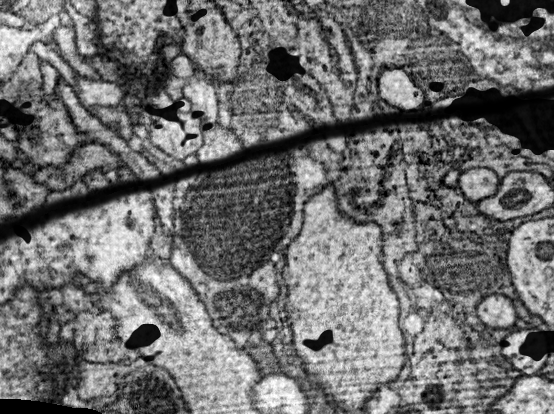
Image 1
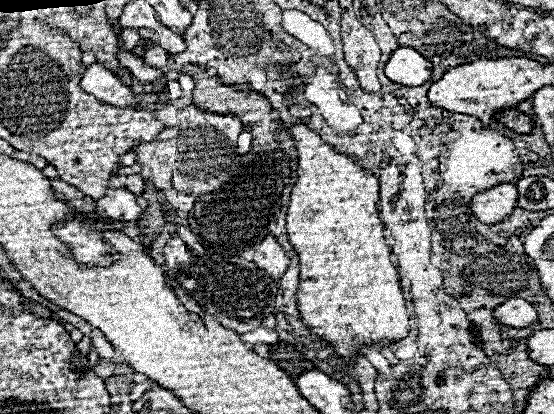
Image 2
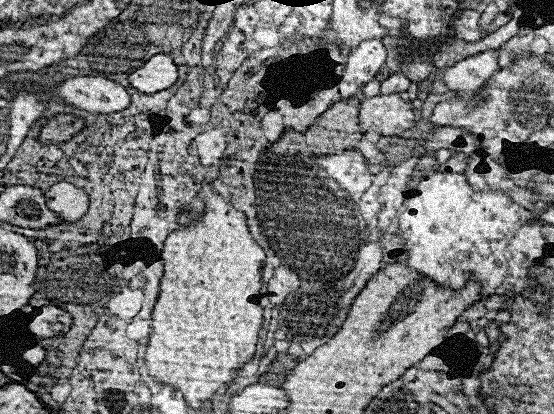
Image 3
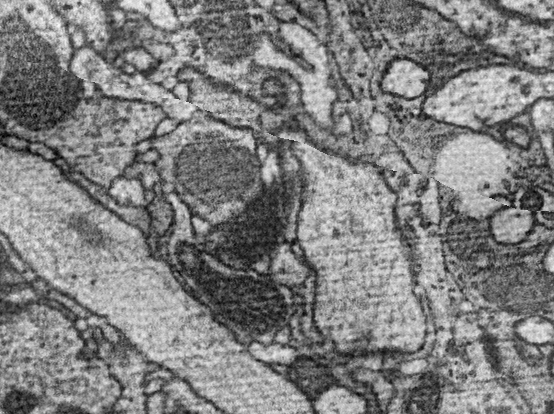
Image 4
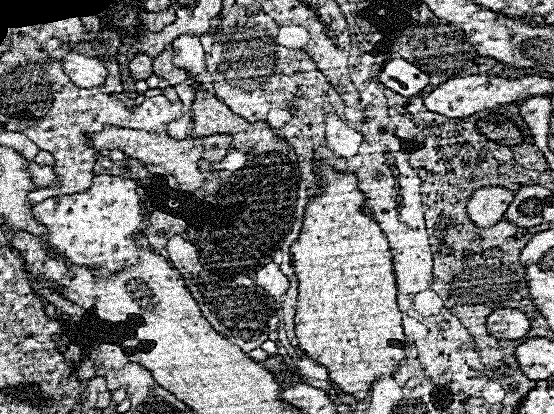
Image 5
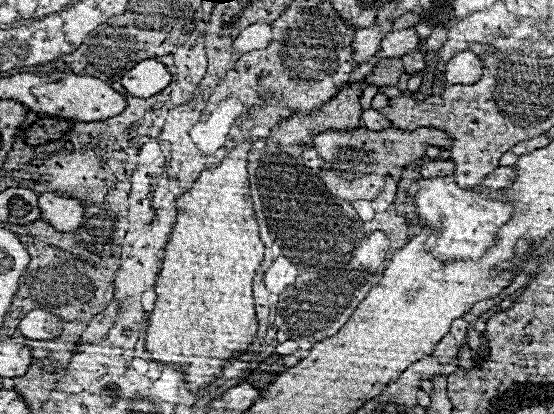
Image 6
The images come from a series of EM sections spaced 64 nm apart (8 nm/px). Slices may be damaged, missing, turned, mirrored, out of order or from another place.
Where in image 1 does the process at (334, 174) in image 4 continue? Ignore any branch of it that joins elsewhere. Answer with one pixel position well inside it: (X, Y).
(345, 319)

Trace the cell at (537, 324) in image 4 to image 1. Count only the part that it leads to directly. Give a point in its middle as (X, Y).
(498, 313)

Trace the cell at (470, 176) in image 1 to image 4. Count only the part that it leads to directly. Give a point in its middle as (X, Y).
(512, 226)

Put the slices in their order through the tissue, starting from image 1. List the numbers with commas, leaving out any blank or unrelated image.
1, 3, 5, 6, 2, 4

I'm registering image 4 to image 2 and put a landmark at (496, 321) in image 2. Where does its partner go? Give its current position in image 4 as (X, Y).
(510, 337)

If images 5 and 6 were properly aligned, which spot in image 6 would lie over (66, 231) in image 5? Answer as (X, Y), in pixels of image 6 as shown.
(487, 231)

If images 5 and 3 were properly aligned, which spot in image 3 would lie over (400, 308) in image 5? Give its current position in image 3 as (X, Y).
(153, 308)

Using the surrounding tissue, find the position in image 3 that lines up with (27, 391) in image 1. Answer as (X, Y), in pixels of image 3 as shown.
(523, 401)

